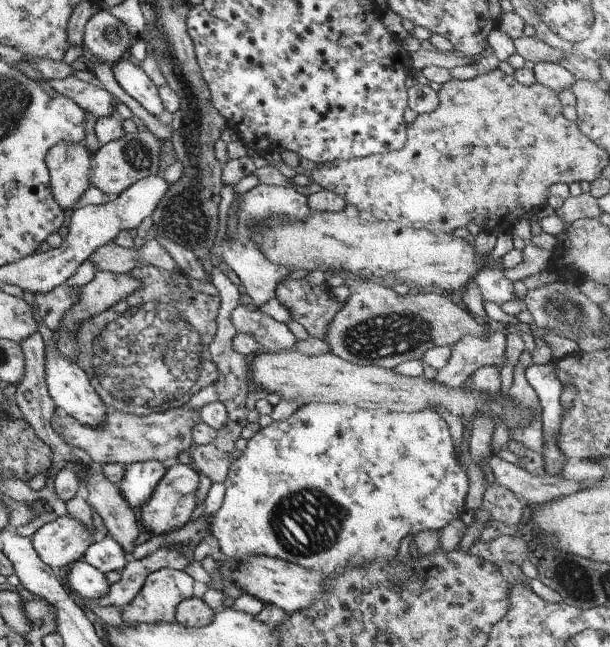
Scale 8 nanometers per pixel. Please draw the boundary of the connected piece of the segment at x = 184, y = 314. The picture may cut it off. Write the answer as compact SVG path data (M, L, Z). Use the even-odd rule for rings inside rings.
M141 265L127 274L137 280L140 287L104 312L78 324L72 336L78 351L74 362L85 372L95 395L107 410L148 416L183 407L193 394L213 385L218 376L208 354L208 344L216 332L219 298L188 288L188 278L179 270L167 273Z

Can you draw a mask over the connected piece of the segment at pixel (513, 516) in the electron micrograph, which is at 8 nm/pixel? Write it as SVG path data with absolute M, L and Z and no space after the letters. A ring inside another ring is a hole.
M495 481L484 488L482 506L494 520L511 526L521 520L524 508L521 500Z

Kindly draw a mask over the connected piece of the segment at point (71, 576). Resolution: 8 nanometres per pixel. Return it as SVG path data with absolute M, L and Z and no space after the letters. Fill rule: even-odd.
M83 560L81 562L74 561L67 572L67 590L75 592L83 598L97 601L107 594L109 584L103 573L86 564Z

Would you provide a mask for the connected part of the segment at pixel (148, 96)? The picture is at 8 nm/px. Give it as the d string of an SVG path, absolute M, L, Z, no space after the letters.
M119 60L111 67L117 84L147 113L153 117L158 117L164 111L156 87L144 74L140 65L135 66L127 60Z

